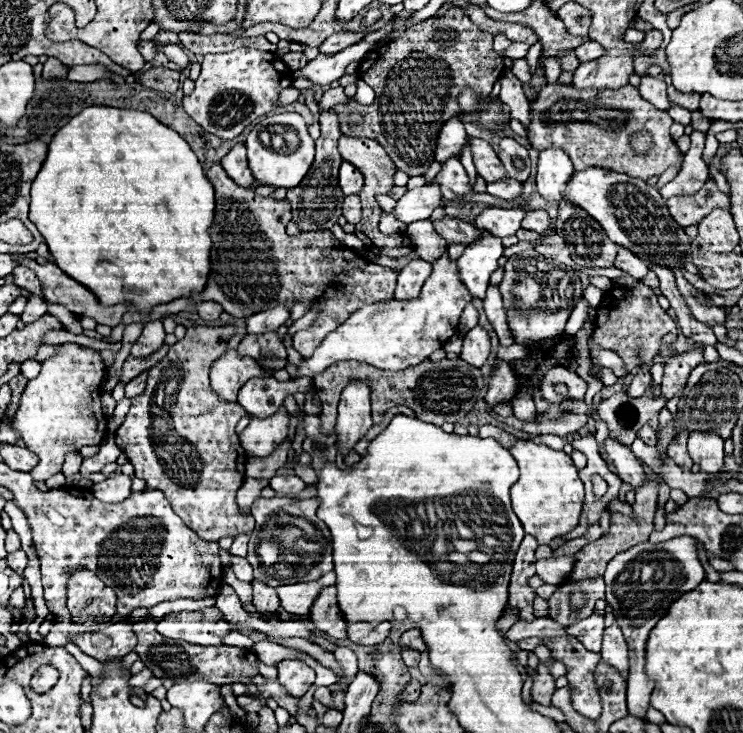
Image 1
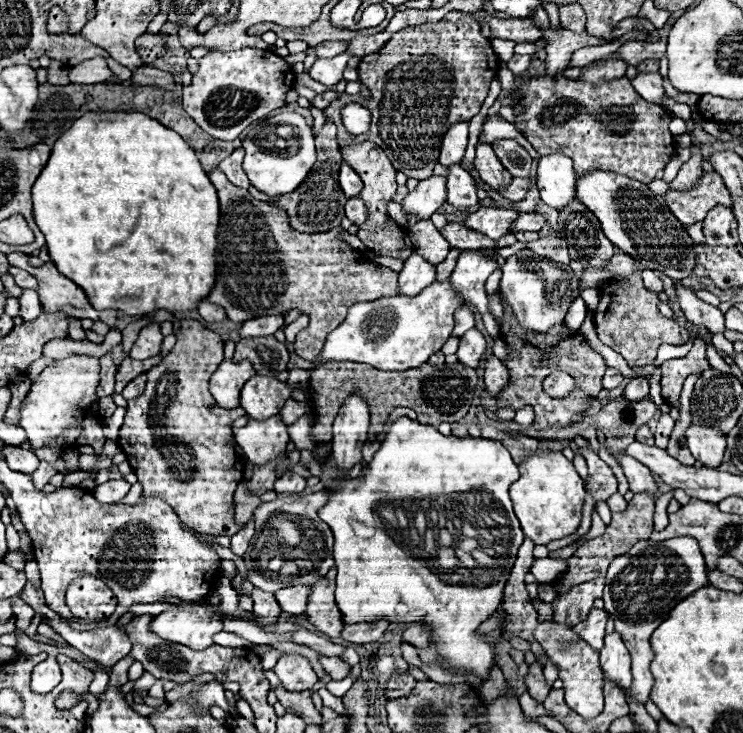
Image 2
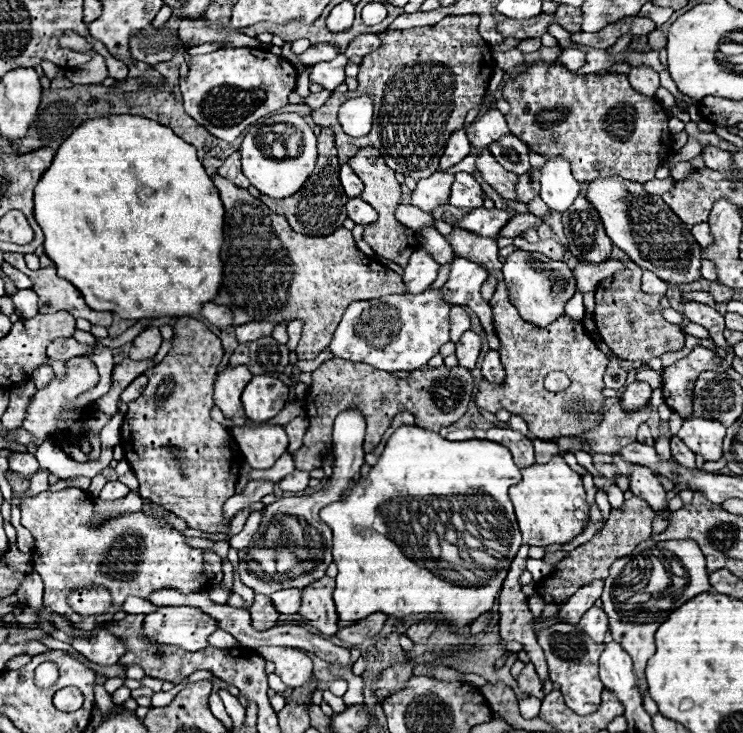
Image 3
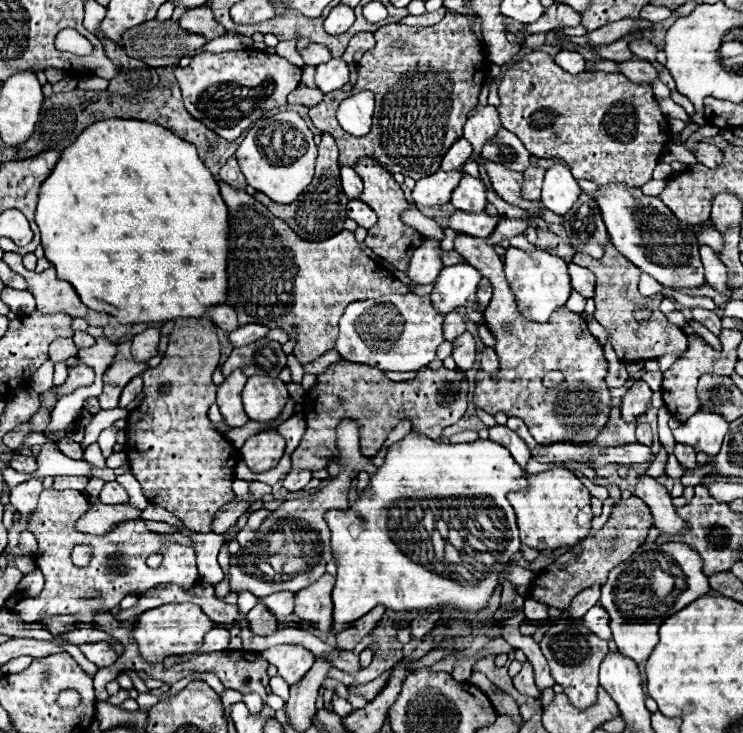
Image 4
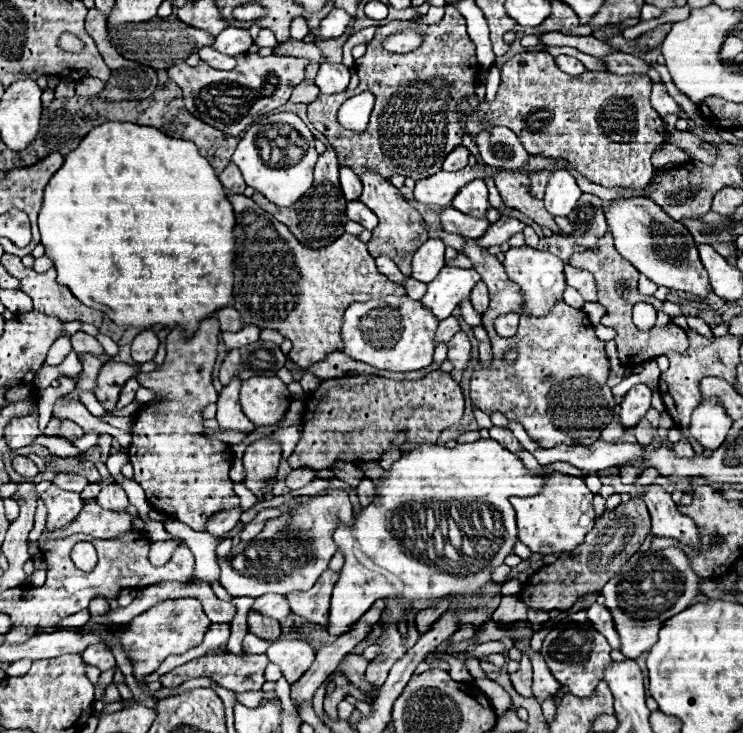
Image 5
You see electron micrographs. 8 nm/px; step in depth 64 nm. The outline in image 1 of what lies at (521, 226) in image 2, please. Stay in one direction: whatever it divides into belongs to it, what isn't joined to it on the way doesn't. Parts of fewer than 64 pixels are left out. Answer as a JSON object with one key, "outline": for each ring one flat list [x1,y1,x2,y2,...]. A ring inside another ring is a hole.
{"outline":[[532,210,528,212,528,216,522,220,522,228,524,230,536,230,536,232,546,232,546,228,552,224,550,216,546,210]]}

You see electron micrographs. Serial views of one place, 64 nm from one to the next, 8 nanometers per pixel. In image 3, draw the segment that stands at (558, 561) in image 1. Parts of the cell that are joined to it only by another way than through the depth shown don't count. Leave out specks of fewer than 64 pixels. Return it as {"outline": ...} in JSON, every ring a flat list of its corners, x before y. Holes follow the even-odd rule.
{"outline":[[530,558,526,568,530,570,530,574,534,576,534,582,540,582,540,580,546,580,554,570,556,570,556,564,548,564,544,560,534,560]]}

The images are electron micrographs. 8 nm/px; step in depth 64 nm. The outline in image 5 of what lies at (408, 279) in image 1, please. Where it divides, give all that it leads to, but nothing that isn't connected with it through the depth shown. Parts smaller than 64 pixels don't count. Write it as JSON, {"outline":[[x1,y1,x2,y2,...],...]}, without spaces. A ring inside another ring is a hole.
{"outline":[[428,238,412,258,412,278,418,282,432,282,444,268,444,242,438,238]]}

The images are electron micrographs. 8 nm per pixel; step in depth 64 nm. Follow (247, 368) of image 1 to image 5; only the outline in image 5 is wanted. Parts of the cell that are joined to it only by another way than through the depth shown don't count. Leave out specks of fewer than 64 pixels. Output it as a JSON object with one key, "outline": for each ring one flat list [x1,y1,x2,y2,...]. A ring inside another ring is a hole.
{"outline":[[232,378,230,384,226,384,218,396,218,414,216,420,220,422,222,430,236,430,236,432,252,432,256,426,242,414,238,394,240,394,242,380]]}

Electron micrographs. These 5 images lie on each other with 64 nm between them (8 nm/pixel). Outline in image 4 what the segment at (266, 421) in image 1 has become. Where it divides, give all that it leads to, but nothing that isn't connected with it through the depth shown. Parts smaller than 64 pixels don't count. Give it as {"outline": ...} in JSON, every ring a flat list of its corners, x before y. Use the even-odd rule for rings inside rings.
{"outline":[[262,430,244,442,240,452,252,472,266,472,278,464,284,448,286,440,276,430]]}

